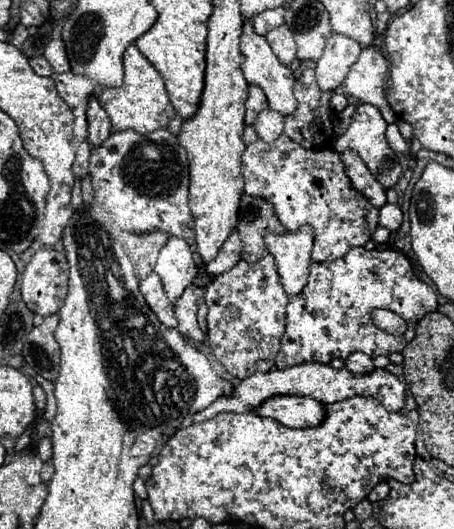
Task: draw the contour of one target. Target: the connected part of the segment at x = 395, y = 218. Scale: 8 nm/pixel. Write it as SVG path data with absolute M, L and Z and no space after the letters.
M385 204L379 210L379 226L385 226L391 232L401 226L401 220L403 220L403 214L397 204Z

